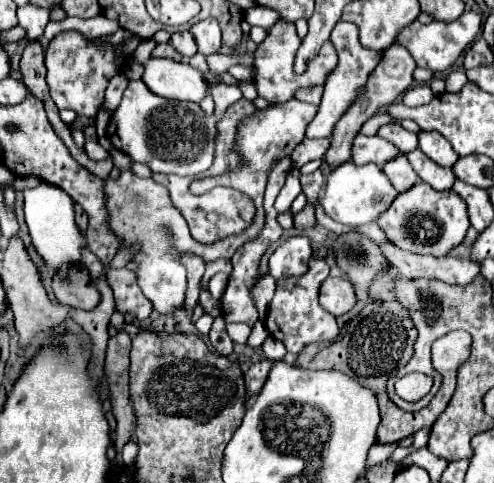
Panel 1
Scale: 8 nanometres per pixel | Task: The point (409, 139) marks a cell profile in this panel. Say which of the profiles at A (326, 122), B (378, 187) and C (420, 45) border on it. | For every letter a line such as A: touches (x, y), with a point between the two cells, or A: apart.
A: apart
B: apart
C: apart

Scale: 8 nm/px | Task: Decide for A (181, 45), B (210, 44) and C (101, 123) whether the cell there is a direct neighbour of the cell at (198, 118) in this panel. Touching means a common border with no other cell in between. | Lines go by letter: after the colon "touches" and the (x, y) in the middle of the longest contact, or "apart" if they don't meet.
A: apart
B: apart
C: touches (108, 124)

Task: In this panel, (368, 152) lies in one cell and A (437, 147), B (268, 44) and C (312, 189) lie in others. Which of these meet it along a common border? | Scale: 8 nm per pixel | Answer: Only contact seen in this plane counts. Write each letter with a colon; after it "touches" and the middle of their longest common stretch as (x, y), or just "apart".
A: apart
B: apart
C: apart

